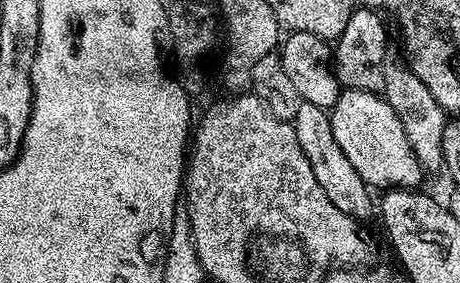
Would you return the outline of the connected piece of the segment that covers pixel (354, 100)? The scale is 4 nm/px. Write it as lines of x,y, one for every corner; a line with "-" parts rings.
346,89
339,94
336,105
329,108
328,114
332,137
336,137
336,145
344,149
344,157
352,161
352,169
360,173
367,187
414,189
421,184
418,182
424,178
422,166
416,161
412,145
408,145
408,139
404,137
400,117
396,117
392,105
388,105
385,97
367,91

